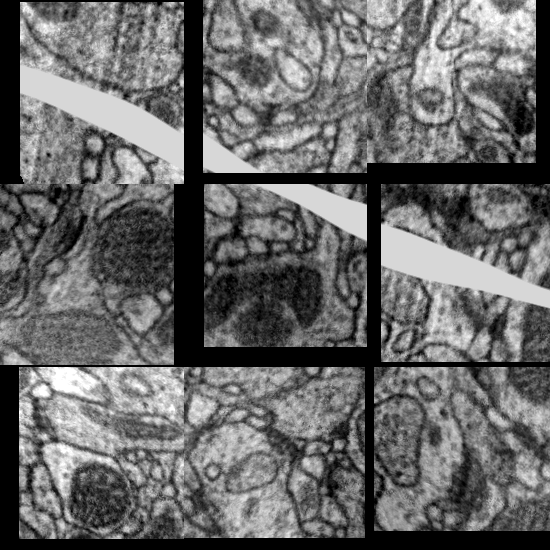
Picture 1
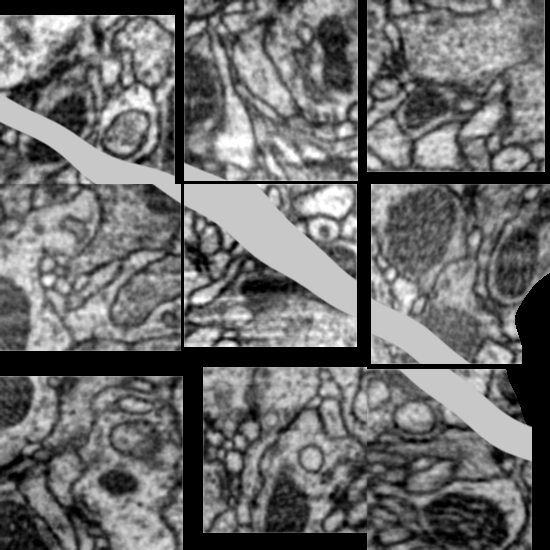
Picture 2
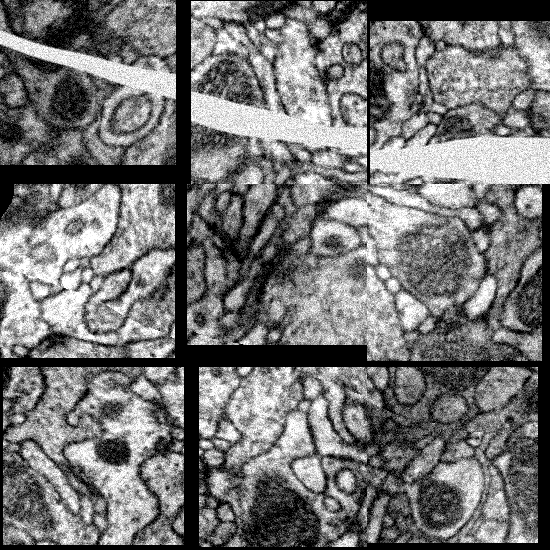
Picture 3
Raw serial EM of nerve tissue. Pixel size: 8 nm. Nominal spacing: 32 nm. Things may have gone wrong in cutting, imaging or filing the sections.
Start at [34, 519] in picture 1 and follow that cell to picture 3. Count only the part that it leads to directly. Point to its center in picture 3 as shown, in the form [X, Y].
[492, 532]

